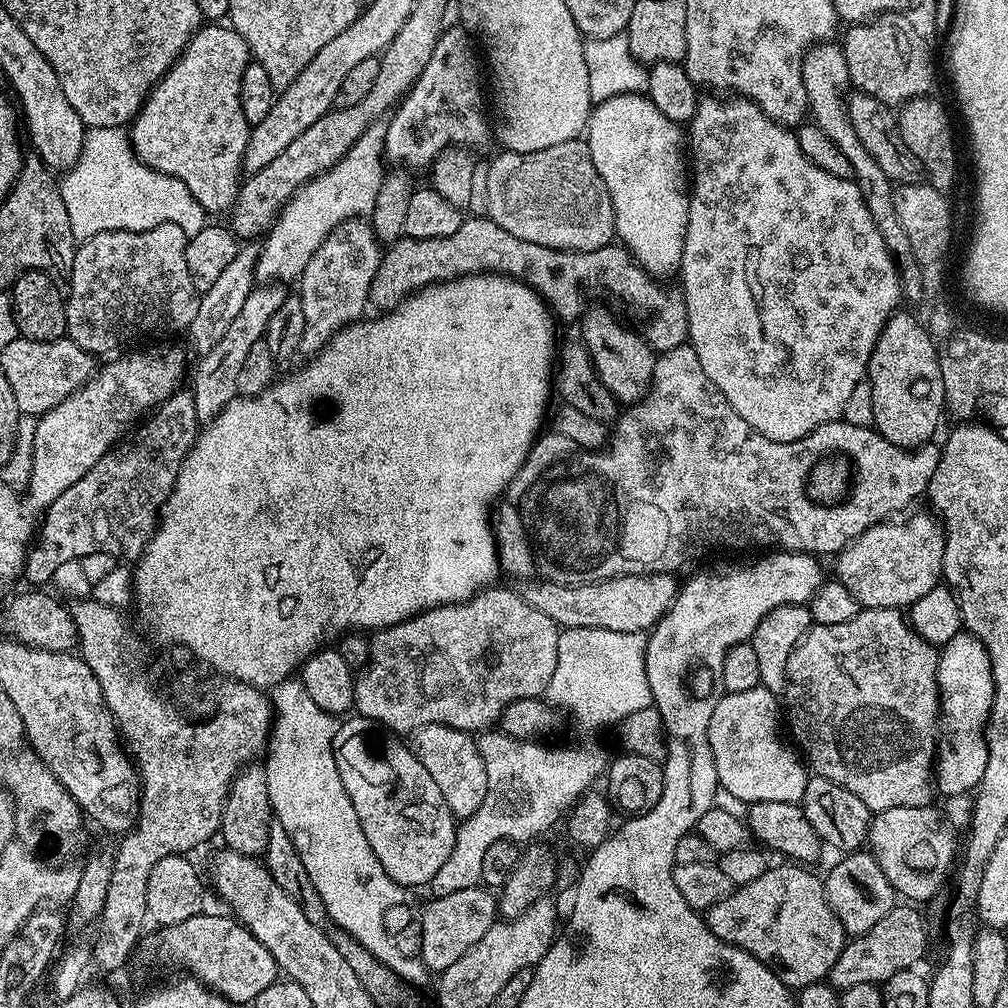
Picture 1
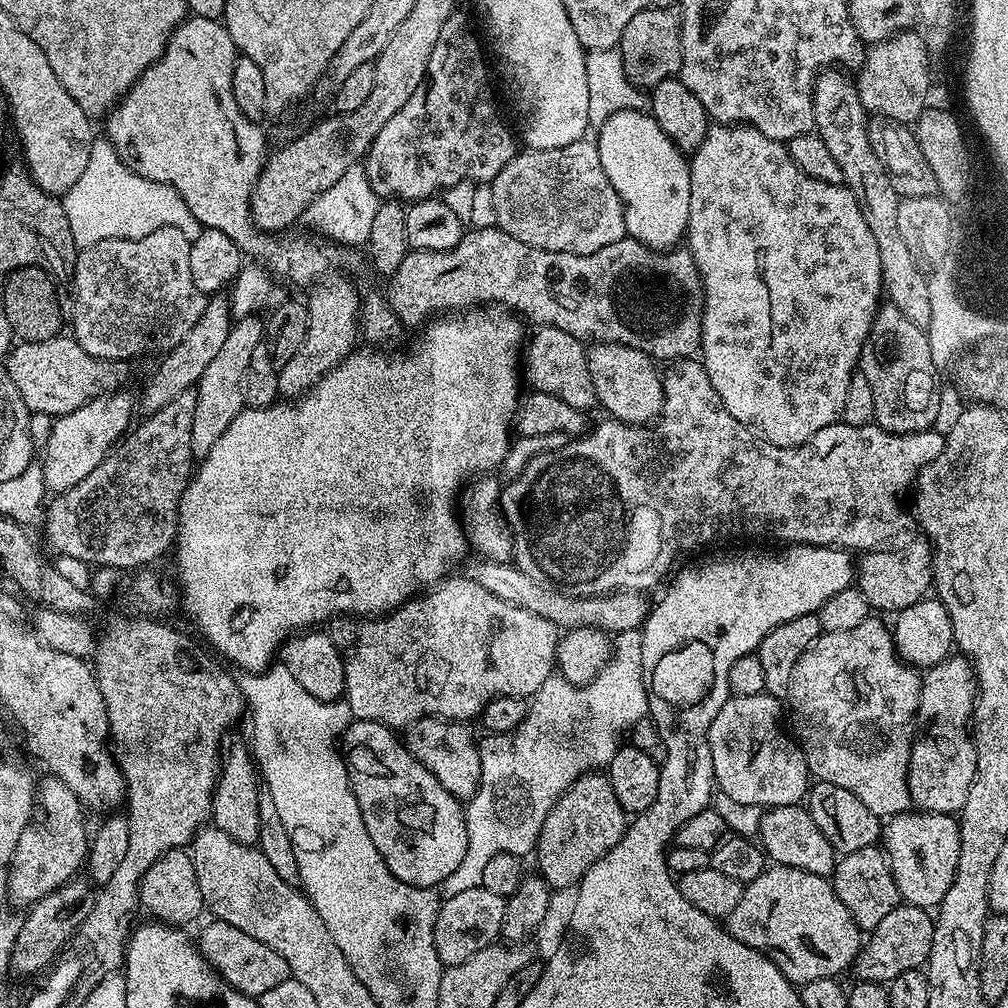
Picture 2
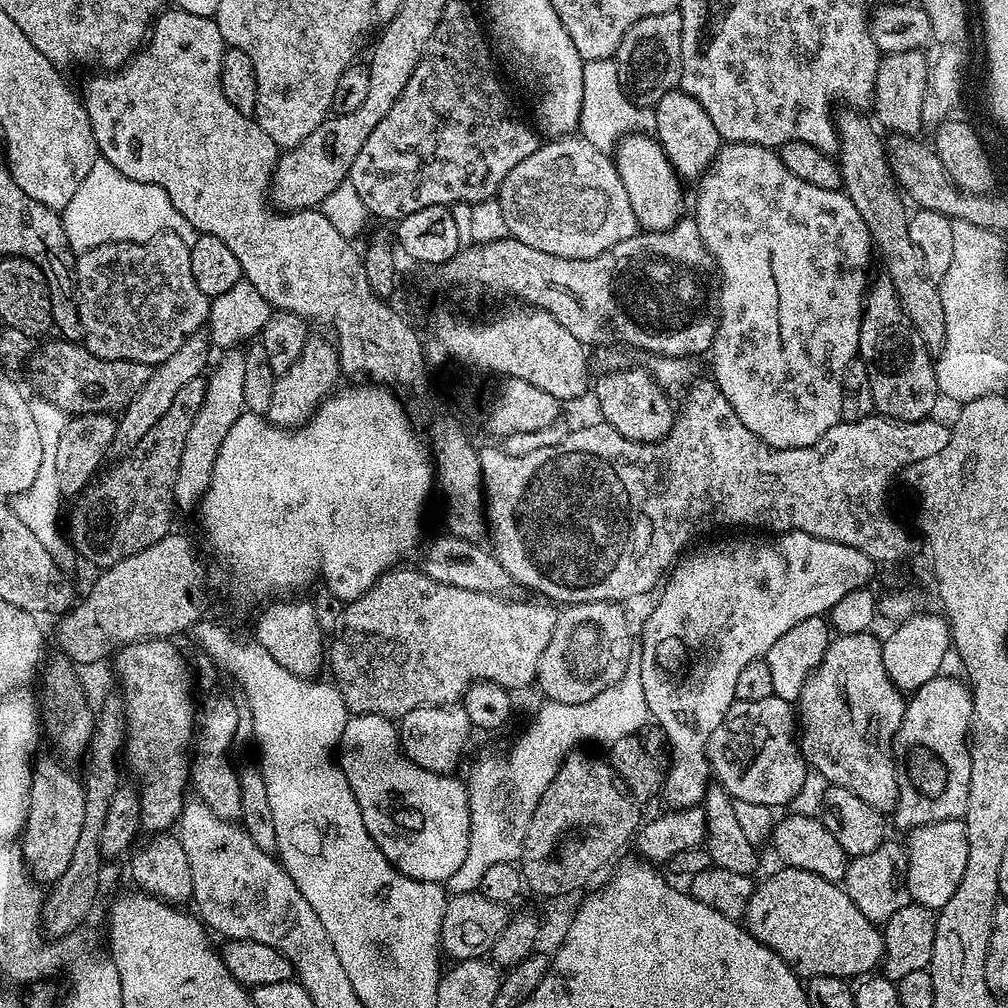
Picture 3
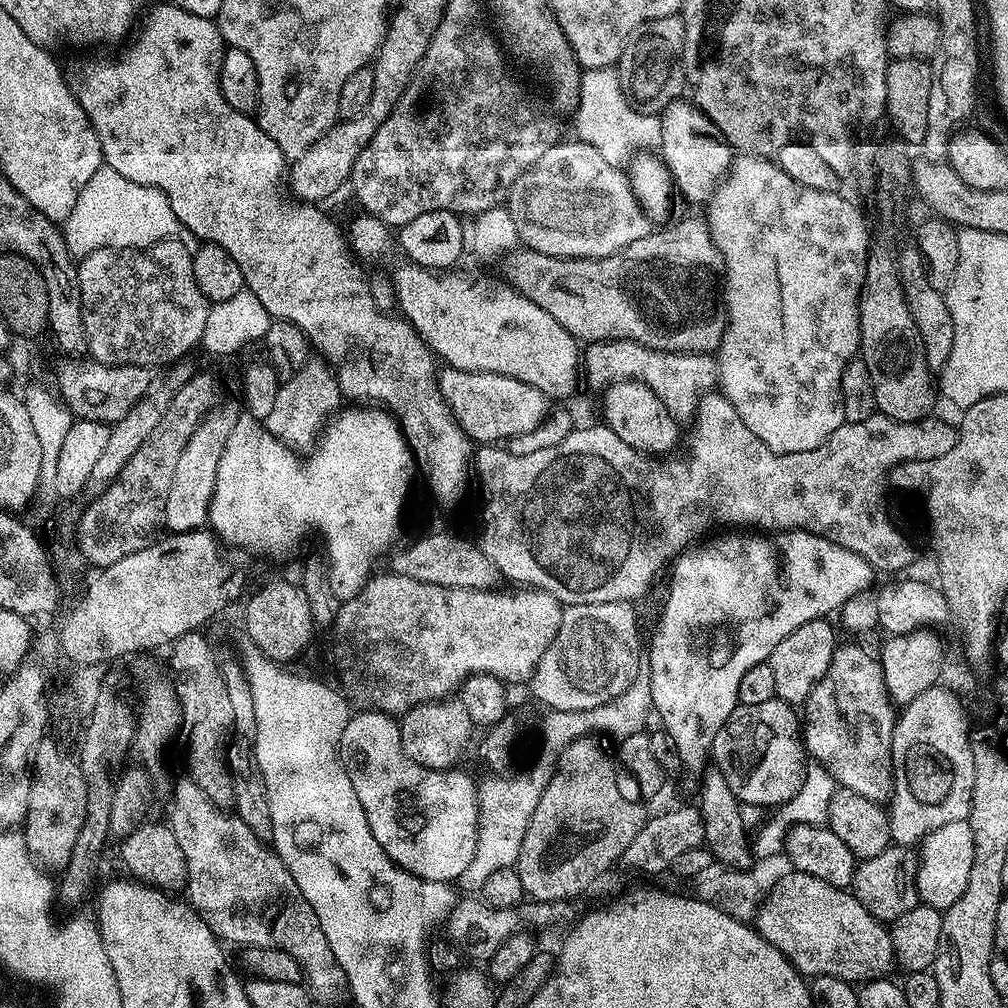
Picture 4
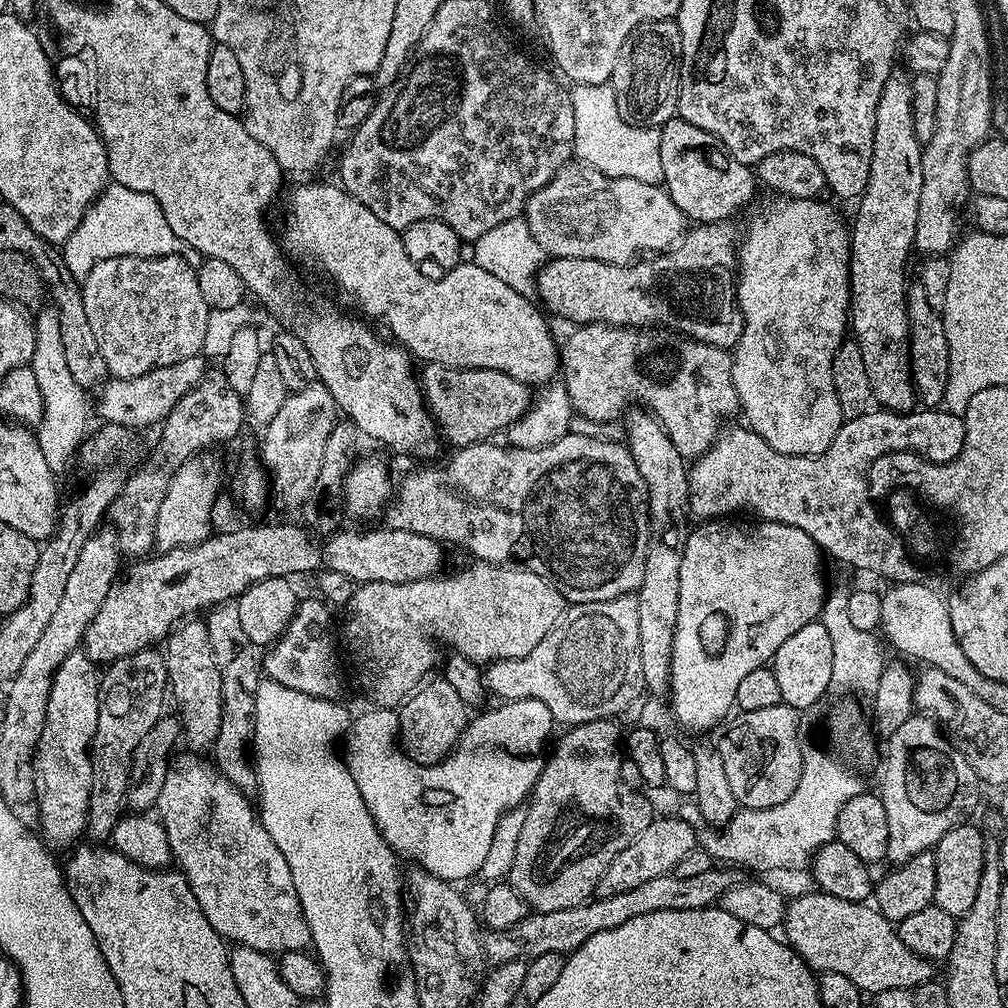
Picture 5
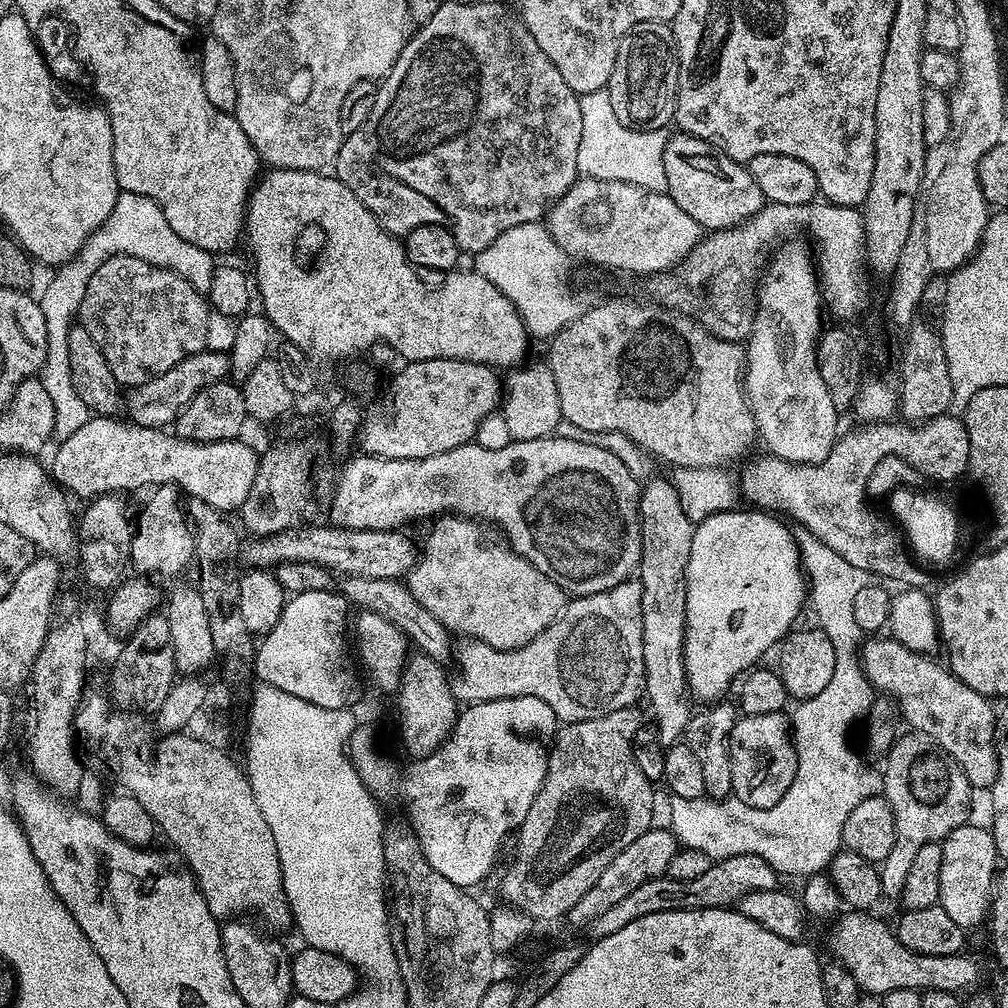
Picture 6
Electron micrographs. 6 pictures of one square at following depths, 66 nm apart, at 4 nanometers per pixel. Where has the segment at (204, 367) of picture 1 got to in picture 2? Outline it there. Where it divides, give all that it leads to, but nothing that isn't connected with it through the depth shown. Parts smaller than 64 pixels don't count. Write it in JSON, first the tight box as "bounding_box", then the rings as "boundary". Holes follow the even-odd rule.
{"bounding_box":[190,314,265,458],"boundary":[[[253,314],[237,319],[232,325],[230,334],[226,334],[226,342],[218,350],[214,362],[206,366],[199,384],[196,385],[198,406],[194,406],[194,426],[190,426],[190,450],[193,457],[202,458],[210,454],[210,446],[218,442],[218,438],[226,432],[226,426],[234,422],[239,412],[243,412],[244,379],[250,366],[250,358],[264,337],[265,321],[259,315]]]}

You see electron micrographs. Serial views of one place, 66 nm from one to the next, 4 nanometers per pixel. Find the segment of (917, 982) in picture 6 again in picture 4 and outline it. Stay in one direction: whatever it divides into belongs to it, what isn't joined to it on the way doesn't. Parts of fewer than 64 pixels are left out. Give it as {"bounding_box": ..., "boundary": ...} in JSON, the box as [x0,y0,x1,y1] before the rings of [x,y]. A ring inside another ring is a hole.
{"bounding_box":[754,871,894,986],"boundary":[[[789,871],[789,876],[784,876],[771,889],[767,889],[766,897],[760,908],[759,915],[756,916],[754,927],[762,938],[766,938],[766,942],[770,946],[774,946],[776,951],[781,952],[794,967],[800,971],[801,977],[811,978],[814,976],[833,976],[834,978],[842,978],[853,986],[864,984],[867,980],[882,980],[889,975],[888,972],[894,967],[894,953],[892,951],[892,934],[886,927],[885,921],[874,918],[874,914],[870,914],[870,910],[866,910],[866,906],[862,906],[862,902],[849,889],[839,888],[838,886],[830,886],[830,882],[822,882],[822,878],[810,878],[810,874],[805,872]]]}

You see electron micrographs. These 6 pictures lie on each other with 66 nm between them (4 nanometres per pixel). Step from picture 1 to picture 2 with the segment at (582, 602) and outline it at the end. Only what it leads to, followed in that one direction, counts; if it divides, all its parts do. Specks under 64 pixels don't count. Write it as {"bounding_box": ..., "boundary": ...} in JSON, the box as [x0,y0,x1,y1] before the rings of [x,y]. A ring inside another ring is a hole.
{"bounding_box":[466,559,650,634],"boundary":[[[477,559],[477,564],[469,572],[466,572],[467,579],[473,580],[482,590],[490,590],[496,598],[502,598],[502,602],[510,602],[522,610],[530,610],[530,614],[538,614],[550,622],[556,624],[557,629],[567,630],[570,628],[601,628],[609,634],[619,634],[626,630],[637,630],[643,625],[650,611],[650,600],[647,595],[636,590],[617,590],[609,592],[607,596],[574,596],[571,592],[565,592],[563,588],[554,588],[544,580],[530,578],[522,569],[516,567],[515,563],[503,564],[497,560]]]}

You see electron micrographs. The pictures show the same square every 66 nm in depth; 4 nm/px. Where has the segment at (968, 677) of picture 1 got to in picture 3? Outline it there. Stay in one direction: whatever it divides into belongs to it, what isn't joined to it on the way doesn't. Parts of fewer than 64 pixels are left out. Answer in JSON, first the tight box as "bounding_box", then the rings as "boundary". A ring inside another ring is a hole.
{"bounding_box":[894,674,972,830],"boundary":[[[946,674],[936,675],[935,678],[926,682],[921,688],[911,693],[910,699],[904,706],[904,717],[896,731],[896,763],[899,771],[896,774],[898,782],[898,790],[900,791],[900,799],[896,801],[894,809],[894,817],[896,816],[896,824],[903,830],[911,830],[913,828],[921,828],[927,824],[934,822],[942,822],[943,820],[958,820],[961,819],[966,810],[966,802],[970,798],[970,762],[972,761],[972,753],[970,751],[970,725],[972,722],[972,693],[969,685],[963,679],[955,680],[952,676]]]}

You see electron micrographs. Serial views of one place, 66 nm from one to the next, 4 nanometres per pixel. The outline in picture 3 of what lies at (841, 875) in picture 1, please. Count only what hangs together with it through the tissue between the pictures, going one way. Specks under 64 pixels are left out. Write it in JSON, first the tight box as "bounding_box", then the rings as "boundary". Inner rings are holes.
{"bounding_box":[842,838,910,926],"boundary":[[[892,838],[885,839],[878,850],[870,854],[851,857],[842,881],[844,893],[877,926],[883,925],[895,912],[910,902],[908,895],[908,853],[903,843],[895,844]]]}

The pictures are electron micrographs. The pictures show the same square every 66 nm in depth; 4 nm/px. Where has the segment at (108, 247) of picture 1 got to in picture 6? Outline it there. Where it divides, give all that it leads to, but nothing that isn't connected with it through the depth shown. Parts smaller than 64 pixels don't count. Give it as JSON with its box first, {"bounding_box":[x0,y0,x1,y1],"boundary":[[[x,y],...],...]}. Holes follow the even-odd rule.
{"bounding_box":[78,256,210,386],"boundary":[[[111,256],[94,270],[82,298],[78,317],[79,323],[88,331],[90,338],[102,350],[106,366],[114,374],[121,386],[145,384],[149,376],[157,376],[182,362],[187,356],[205,351],[208,347],[208,313],[210,305],[195,286],[186,282],[178,274],[165,268],[142,262],[142,258],[133,256]]]}

